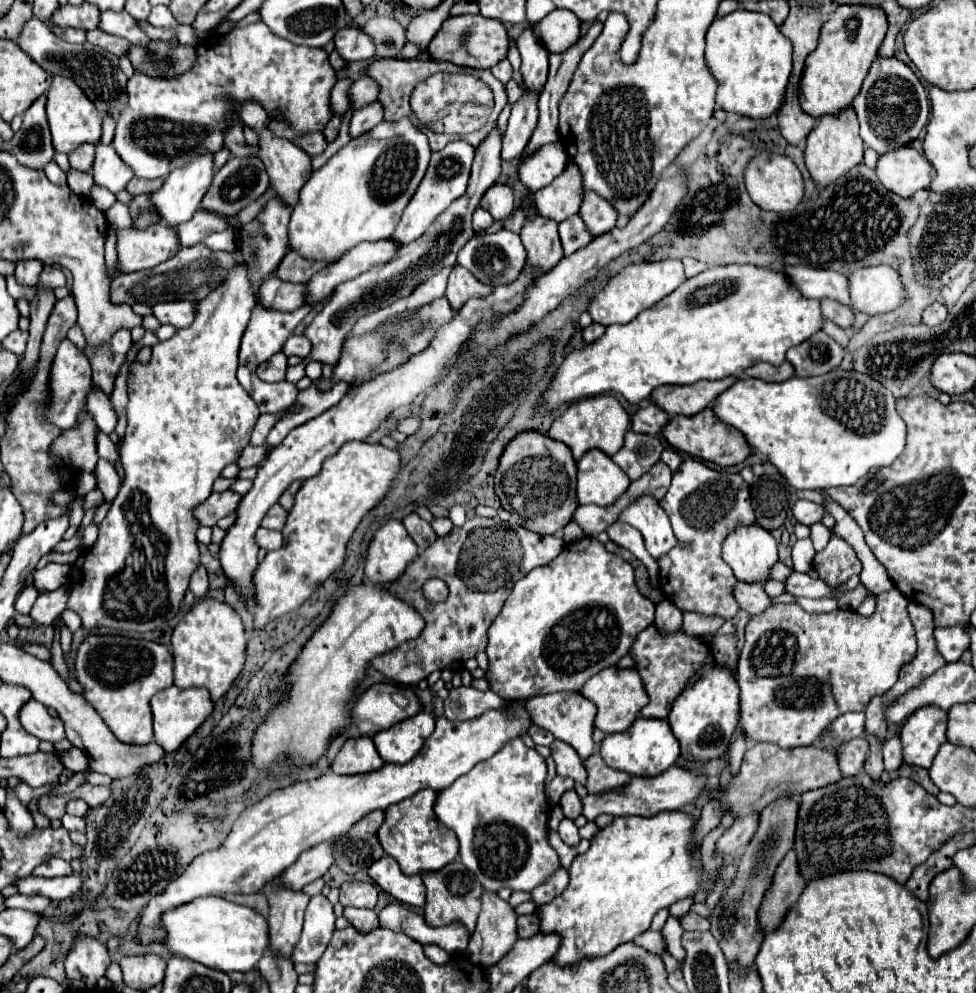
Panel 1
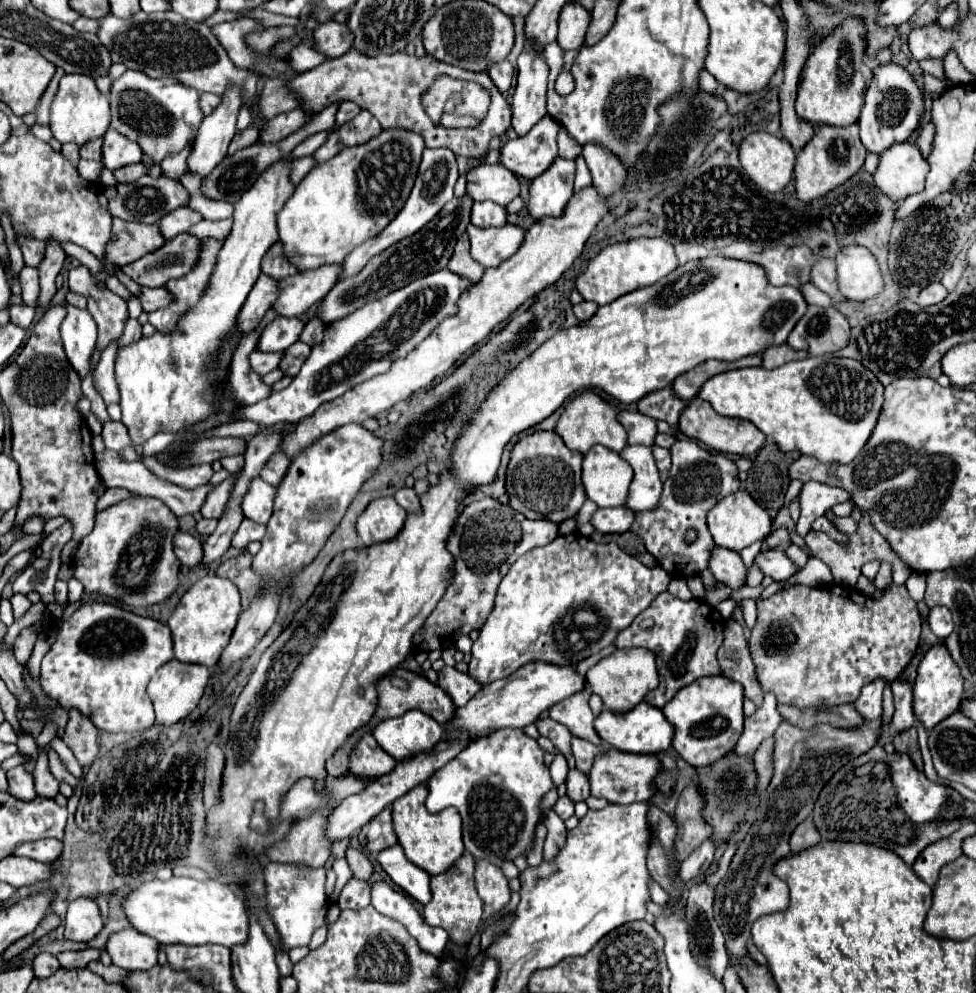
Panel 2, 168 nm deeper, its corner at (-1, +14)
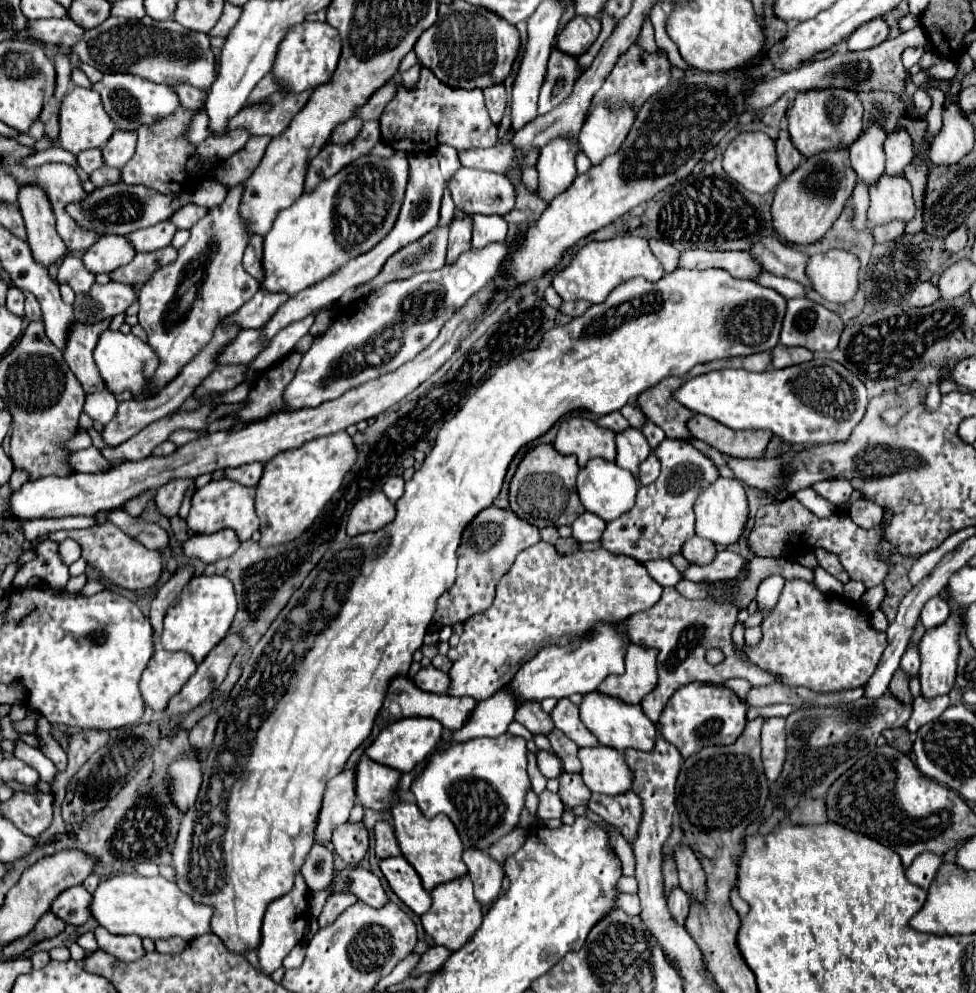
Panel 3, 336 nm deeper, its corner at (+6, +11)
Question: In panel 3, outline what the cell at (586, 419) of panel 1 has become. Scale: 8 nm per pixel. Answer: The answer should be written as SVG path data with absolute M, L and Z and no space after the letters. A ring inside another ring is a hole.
M564 416L558 426L554 448L560 454L574 454L582 468L590 458L614 460L616 456L616 434L608 428L598 426L586 416Z

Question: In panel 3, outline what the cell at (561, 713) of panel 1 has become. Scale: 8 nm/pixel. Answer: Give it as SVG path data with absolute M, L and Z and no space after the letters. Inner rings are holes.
M560 700L550 716L554 720L554 726L578 746L598 746L596 736L582 724L578 716L578 706L574 706L570 700Z

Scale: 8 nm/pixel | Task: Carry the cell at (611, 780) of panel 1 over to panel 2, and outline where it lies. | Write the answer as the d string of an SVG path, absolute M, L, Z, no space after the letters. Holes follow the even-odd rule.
M573 737L571 739L571 751L573 751L573 757L577 759L577 769L583 771L583 773L589 773L595 755L601 753L603 747L601 745L593 745L593 743L585 741L585 739Z

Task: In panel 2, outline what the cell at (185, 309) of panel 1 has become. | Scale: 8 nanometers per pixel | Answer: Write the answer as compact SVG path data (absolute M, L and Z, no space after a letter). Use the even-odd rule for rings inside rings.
M141 287L137 299L141 301L143 305L143 311L155 311L155 309L161 309L163 305L169 305L173 301L171 293L167 293L167 289L159 287L159 289L151 289L151 287Z

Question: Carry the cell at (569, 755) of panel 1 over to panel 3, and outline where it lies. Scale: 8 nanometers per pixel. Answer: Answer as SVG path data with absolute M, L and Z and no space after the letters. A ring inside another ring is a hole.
M524 704L524 708L518 708L516 710L516 720L520 724L524 724L534 736L536 734L548 736L554 730L554 724L552 724L550 714L546 714L540 708L540 704Z

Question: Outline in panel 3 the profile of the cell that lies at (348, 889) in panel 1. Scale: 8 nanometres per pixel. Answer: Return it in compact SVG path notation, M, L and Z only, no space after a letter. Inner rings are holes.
M342 824L332 834L332 844L336 848L336 854L348 864L358 866L358 862L366 856L368 850L368 830L360 824Z

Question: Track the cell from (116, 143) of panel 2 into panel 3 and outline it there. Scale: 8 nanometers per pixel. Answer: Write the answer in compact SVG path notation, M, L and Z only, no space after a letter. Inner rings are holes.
M116 130L112 138L102 146L104 162L112 168L124 168L126 162L134 156L134 148L136 148L136 132Z

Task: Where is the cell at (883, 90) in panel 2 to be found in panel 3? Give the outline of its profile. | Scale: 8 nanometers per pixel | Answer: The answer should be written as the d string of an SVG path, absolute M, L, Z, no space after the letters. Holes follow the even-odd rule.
M880 104L872 108L872 120L850 146L850 162L858 174L858 180L864 184L874 184L884 174L884 142L886 142L886 128L884 128L884 112Z

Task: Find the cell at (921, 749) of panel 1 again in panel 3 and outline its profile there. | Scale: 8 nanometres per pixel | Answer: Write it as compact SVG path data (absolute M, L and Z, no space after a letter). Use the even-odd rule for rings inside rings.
M950 616L940 628L926 630L920 650L920 694L924 698L944 696L954 688L956 676L956 636L960 632L960 620Z

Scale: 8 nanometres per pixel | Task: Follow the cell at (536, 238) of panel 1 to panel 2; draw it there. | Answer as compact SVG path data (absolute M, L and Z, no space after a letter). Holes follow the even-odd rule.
M563 157L555 159L555 165L547 173L539 175L531 183L531 197L527 203L529 213L535 219L545 215L559 217L573 197L573 179L575 179L575 161Z

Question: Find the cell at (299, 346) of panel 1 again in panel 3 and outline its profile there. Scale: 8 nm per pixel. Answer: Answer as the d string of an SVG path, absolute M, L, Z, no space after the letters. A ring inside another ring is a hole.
M256 328L242 330L240 336L236 340L232 340L232 344L228 344L228 348L224 348L224 352L220 354L220 364L252 362L268 344L270 344L270 340L260 330L256 330Z

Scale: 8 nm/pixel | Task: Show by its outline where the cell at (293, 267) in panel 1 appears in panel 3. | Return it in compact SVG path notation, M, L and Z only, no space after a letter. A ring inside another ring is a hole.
M252 236L248 242L248 248L244 252L244 270L254 276L258 282L264 280L264 266L262 266L262 252L264 244L260 236Z

